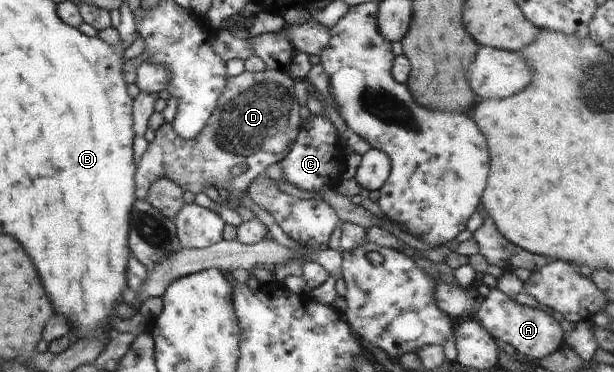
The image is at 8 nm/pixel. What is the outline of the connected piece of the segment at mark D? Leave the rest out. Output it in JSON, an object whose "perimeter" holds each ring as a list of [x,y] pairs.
{"perimeter":[[[265,69],[261,72],[250,73],[244,70],[238,76],[228,76],[225,88],[219,95],[216,107],[208,118],[203,130],[196,139],[182,139],[173,130],[171,122],[164,122],[156,131],[155,137],[149,142],[146,151],[137,163],[135,171],[135,196],[138,200],[144,200],[148,196],[152,184],[160,178],[168,178],[183,191],[192,191],[197,194],[204,187],[214,187],[218,191],[226,189],[231,198],[240,200],[235,210],[240,214],[244,222],[258,219],[256,215],[244,206],[241,198],[247,193],[248,184],[273,163],[281,162],[292,149],[297,138],[297,132],[301,128],[302,121],[299,115],[300,104],[294,94],[296,80],[280,70]]]}

